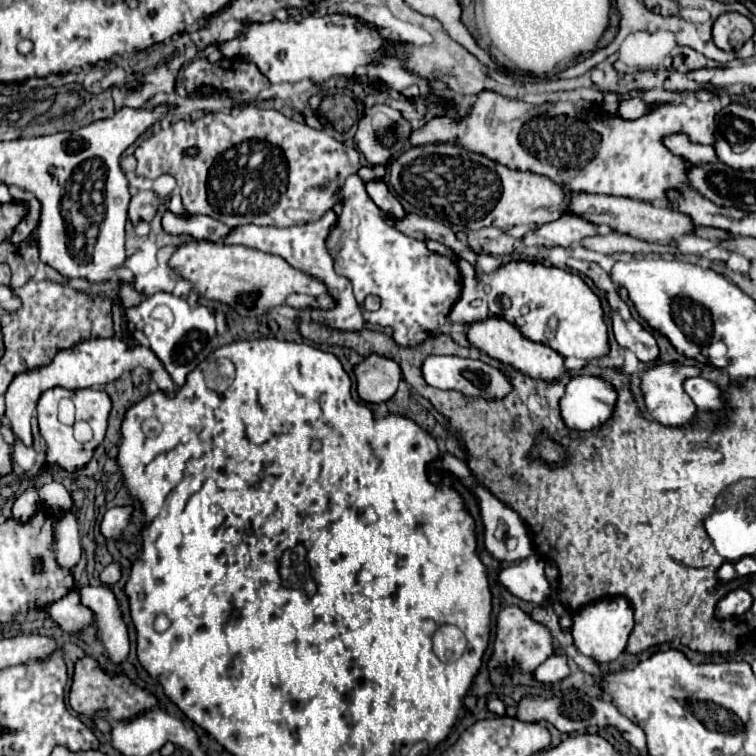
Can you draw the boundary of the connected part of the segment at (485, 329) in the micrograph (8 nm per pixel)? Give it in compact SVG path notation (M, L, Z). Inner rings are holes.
M498 317L472 323L470 331L468 331L468 341L474 347L478 347L480 351L488 353L492 359L498 359L500 363L510 365L510 367L518 369L520 373L524 373L524 375L528 375L532 379L542 379L542 381L548 381L548 383L556 383L566 373L564 357L560 353L556 353L548 345L534 343L534 341L526 339L514 325L510 325L508 321L498 319Z

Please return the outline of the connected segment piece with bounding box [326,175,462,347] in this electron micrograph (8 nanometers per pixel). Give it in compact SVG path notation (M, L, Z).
M350 175L342 187L344 209L330 227L326 247L330 249L334 271L352 283L354 297L362 303L368 295L380 297L378 311L364 311L364 321L390 327L392 339L402 347L416 347L430 335L446 329L446 317L460 299L460 269L456 259L428 251L424 241L408 237L384 223L382 211L366 193L358 175Z

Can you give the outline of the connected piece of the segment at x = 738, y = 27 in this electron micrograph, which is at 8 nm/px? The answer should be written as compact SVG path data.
M722 13L714 25L714 43L724 51L738 51L752 35L754 25L740 13Z

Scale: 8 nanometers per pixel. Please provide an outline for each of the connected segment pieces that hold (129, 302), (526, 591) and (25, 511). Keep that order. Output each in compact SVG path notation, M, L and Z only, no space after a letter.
M122 285L122 287L120 287L120 301L122 301L124 307L132 307L132 305L138 305L138 303L142 301L142 295L136 293L134 287Z
M530 555L520 563L502 569L496 583L534 605L542 605L542 601L552 595L552 587L544 577L544 559L538 555Z
M30 487L26 489L20 497L16 497L14 501L14 507L12 507L12 515L14 519L18 521L28 521L28 517L32 517L32 513L36 513L41 508L40 498L38 495L38 489L36 487Z

